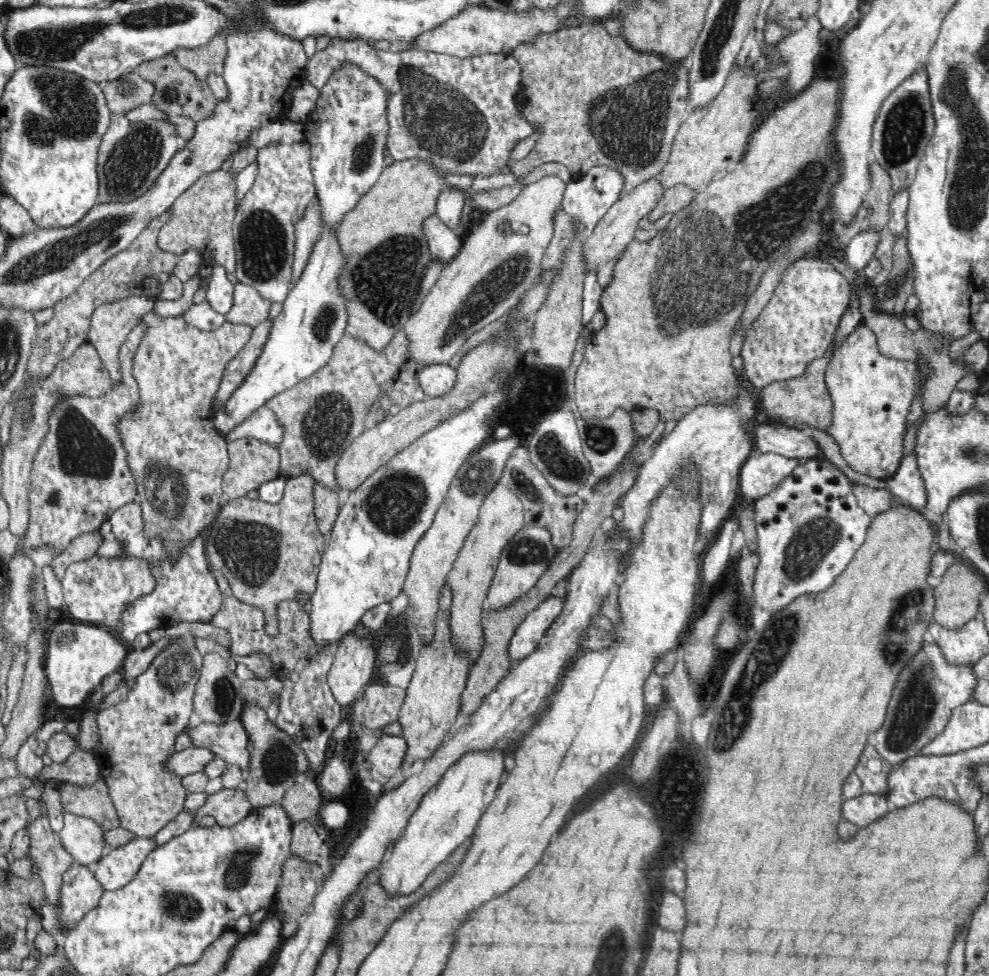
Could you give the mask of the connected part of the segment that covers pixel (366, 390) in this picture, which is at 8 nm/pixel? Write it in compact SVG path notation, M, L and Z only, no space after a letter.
M403 328L394 335L394 339L388 343L387 348L378 355L372 346L366 345L361 339L347 330L342 339L335 346L333 358L313 376L304 378L299 384L288 391L282 392L271 400L268 406L275 408L280 416L284 428L288 431L287 438L282 440L279 447L280 471L284 478L297 478L301 475L308 475L314 481L320 482L332 490L339 491L338 481L336 481L336 466L339 464L344 450L358 438L362 432L366 431L364 422L368 416L369 409L380 399L381 387L394 377L404 364L408 363L408 338Z

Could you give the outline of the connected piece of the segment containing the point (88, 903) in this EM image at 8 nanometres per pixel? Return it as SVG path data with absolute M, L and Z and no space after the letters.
M76 864L63 877L59 921L64 927L74 928L82 917L98 906L104 892L102 883L96 879L92 867Z

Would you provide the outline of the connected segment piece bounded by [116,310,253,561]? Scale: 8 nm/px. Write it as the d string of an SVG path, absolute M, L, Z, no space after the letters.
M152 310L144 314L142 318L143 324L141 326L147 326L147 332L145 338L139 345L140 350L136 354L136 360L134 360L134 376L138 380L138 386L140 386L140 400L142 400L142 408L140 408L140 416L130 416L126 420L118 420L116 422L116 429L120 433L120 439L124 443L124 449L126 449L126 456L129 459L131 472L133 472L133 478L136 480L136 497L134 502L140 505L142 509L142 519L144 519L144 534L147 538L160 537L162 543L164 543L164 549L168 551L170 559L175 561L181 550L191 543L194 537L197 537L200 532L207 530L209 526L216 520L217 514L221 512L221 498L223 490L223 479L229 470L229 456L228 456L228 439L222 437L214 424L210 421L212 417L212 402L215 400L216 392L220 387L220 380L224 377L227 365L244 349L244 346L250 341L253 334L253 328L246 324L233 324L232 322L225 322L223 326L217 328L213 332L200 331L196 327L188 325L184 318L174 318L172 316L168 318L161 318L154 314Z

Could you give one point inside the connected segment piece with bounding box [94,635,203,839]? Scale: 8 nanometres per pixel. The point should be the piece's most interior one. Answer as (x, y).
(135, 736)

